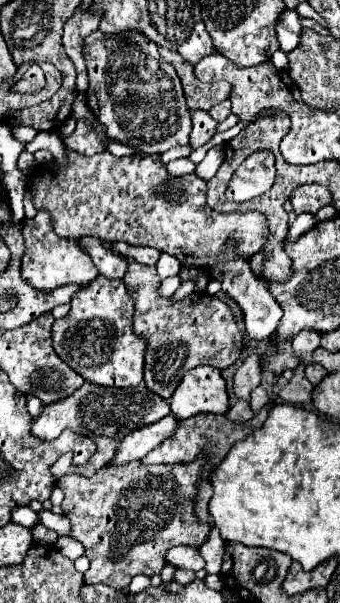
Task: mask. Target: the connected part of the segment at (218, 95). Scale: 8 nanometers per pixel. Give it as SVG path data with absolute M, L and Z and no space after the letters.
M160 49L160 55L174 65L174 69L178 71L182 85L184 85L184 95L188 101L190 109L202 109L208 111L210 107L214 107L216 103L224 101L230 97L230 85L226 81L214 81L214 83L202 83L194 77L194 67L184 61L178 53L170 51L170 49Z

